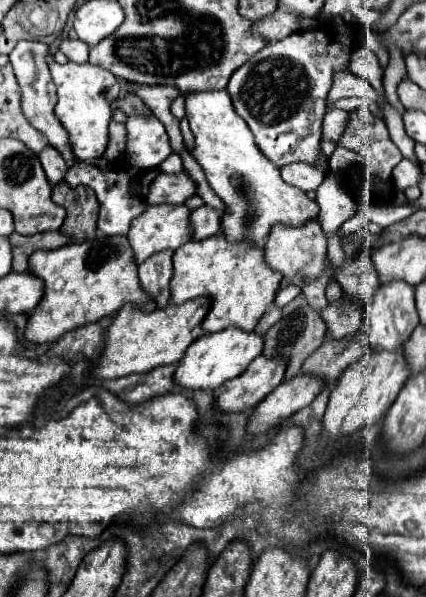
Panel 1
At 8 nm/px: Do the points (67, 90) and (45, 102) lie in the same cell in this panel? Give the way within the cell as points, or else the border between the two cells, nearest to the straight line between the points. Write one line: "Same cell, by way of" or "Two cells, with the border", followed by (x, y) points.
Two cells, with the border (51, 72), (52, 80), (56, 85), (57, 96), (54, 112), (59, 118), (60, 124), (63, 124), (63, 127), (68, 131), (68, 135)

